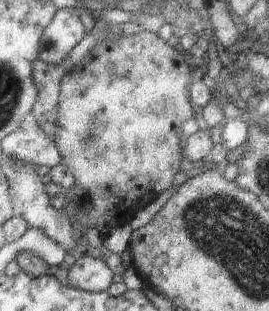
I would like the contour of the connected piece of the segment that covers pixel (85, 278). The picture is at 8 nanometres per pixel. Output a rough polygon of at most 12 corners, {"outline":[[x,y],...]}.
{"outline":[[85,255],[68,271],[68,283],[91,292],[109,290],[113,270]]}

